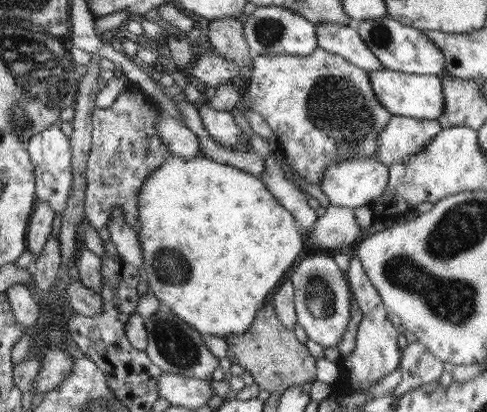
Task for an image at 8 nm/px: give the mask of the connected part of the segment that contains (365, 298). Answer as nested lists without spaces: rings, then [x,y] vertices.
[[[355,255],[351,256],[349,269],[346,275],[352,292],[352,297],[359,304],[363,312],[363,319],[357,325],[357,346],[347,357],[338,360],[339,381],[331,385],[332,393],[351,393],[353,382],[358,382],[360,391],[367,391],[377,380],[389,375],[391,371],[399,367],[402,350],[399,348],[399,329],[390,323],[389,312],[385,308],[377,289],[371,284],[369,277],[365,274],[362,260]]]

